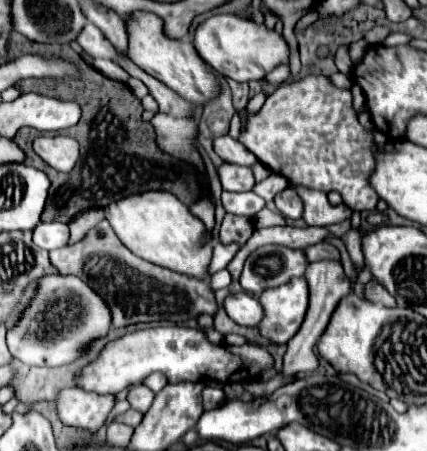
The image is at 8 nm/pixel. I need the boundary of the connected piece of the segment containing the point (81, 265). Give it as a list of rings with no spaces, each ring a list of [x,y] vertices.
[[[102,220],[98,226],[94,226],[82,242],[62,250],[52,250],[50,262],[60,274],[78,276],[92,290],[96,290],[96,294],[106,302],[112,314],[114,328],[158,320],[186,322],[186,316],[188,318],[192,316],[198,318],[202,314],[216,316],[218,312],[218,302],[208,282],[166,270],[162,266],[150,264],[134,256],[114,234],[108,220]]]

